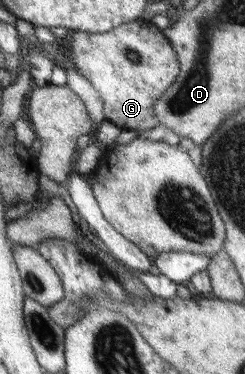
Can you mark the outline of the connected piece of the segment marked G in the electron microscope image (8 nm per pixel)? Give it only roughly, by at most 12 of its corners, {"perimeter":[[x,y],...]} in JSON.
{"perimeter":[[140,18],[70,32],[69,65],[122,129],[159,124],[153,106],[178,61]]}

